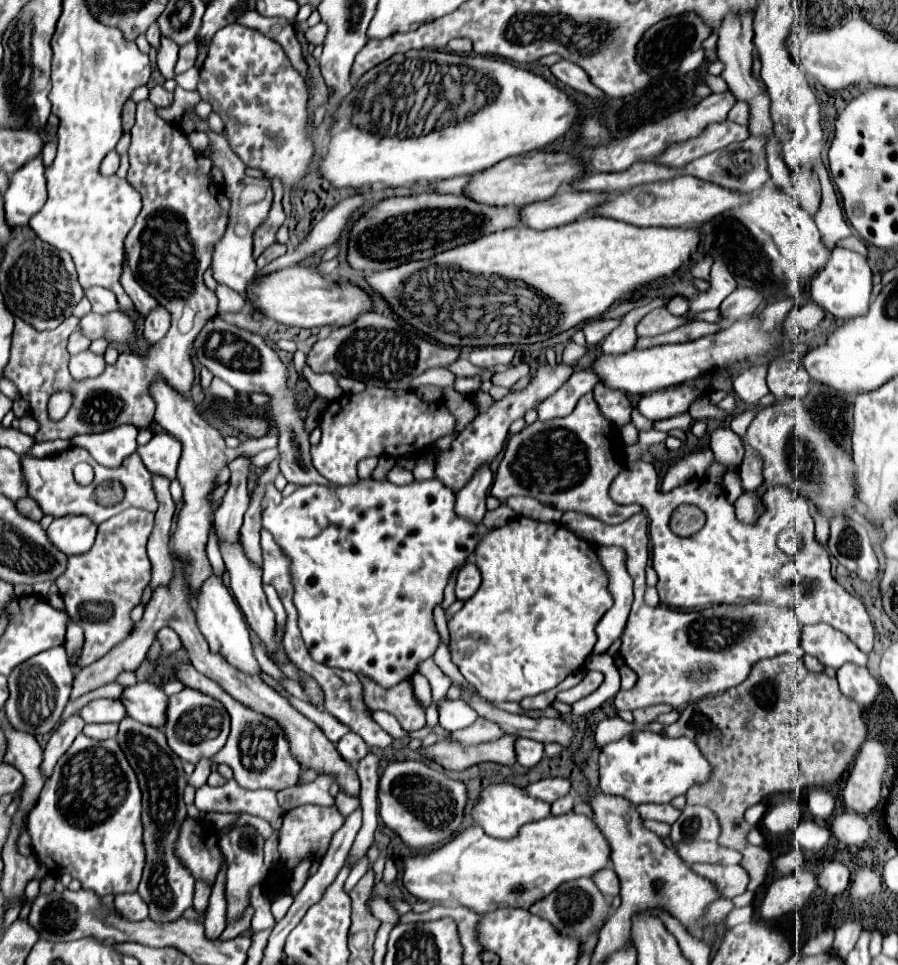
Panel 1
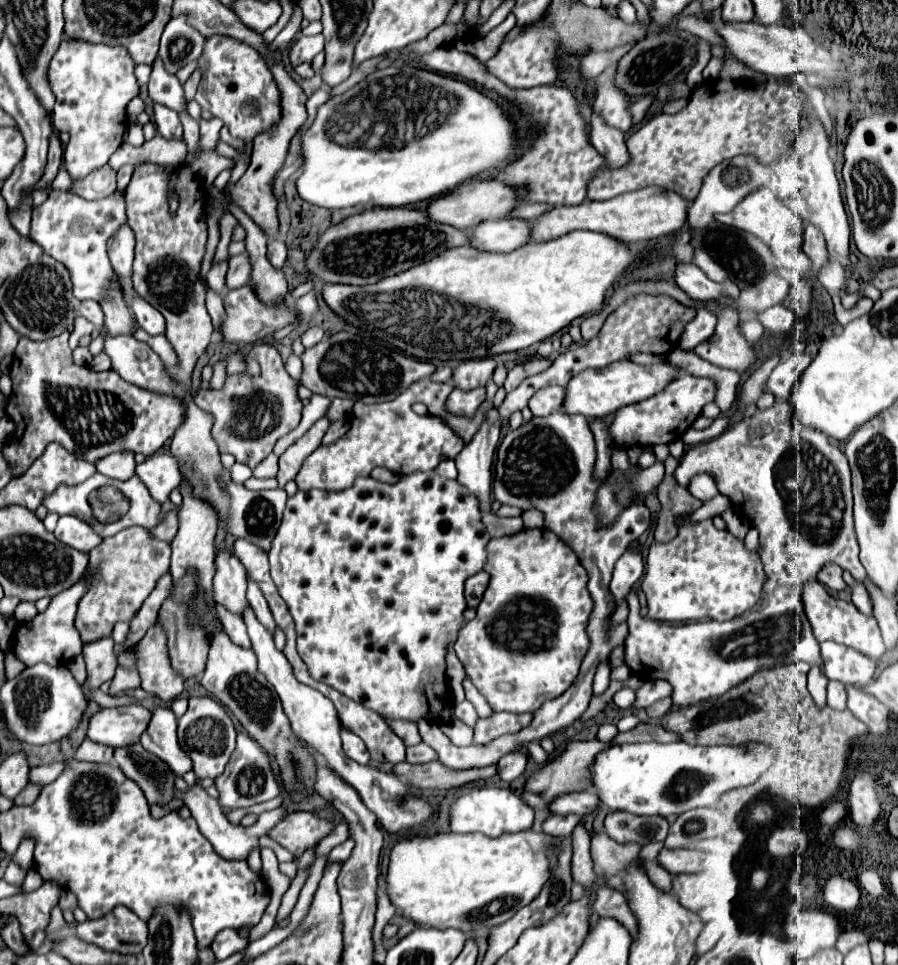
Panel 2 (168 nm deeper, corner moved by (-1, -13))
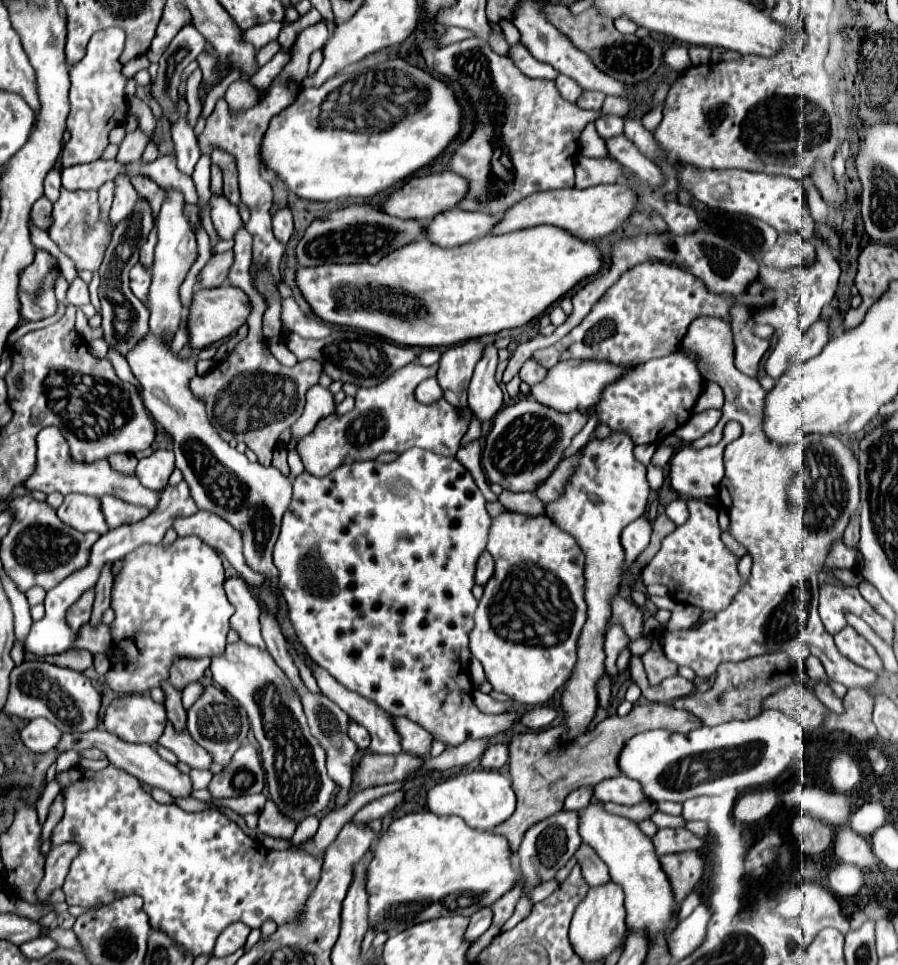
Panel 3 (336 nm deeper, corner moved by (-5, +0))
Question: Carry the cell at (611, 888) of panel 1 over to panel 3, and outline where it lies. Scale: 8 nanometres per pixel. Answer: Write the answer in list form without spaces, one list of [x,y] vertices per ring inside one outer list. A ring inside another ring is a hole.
[[[556,880],[543,882],[537,885],[529,893],[529,899],[531,904],[535,905],[536,903],[543,901],[543,899],[549,897],[549,893],[551,893],[553,889],[557,889],[559,885],[559,882],[557,882]]]

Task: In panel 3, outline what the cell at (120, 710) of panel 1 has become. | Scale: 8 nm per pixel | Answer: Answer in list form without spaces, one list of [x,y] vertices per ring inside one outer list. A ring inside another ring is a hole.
[[[149,695],[115,699],[103,715],[103,727],[129,743],[155,745],[167,725],[167,711]]]

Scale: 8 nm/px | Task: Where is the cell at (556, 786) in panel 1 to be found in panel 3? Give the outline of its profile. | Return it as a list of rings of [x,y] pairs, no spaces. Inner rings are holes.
[[[625,775],[601,781],[593,787],[593,797],[601,803],[613,801],[619,805],[637,805],[641,801],[647,801],[641,785],[635,779],[629,779]]]

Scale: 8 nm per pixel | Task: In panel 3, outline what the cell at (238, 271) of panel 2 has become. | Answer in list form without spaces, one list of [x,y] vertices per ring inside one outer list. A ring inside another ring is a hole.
[[[225,251],[225,253],[215,253],[209,257],[209,261],[205,263],[205,267],[199,273],[199,287],[219,287],[229,273],[229,267],[233,263],[233,253]]]

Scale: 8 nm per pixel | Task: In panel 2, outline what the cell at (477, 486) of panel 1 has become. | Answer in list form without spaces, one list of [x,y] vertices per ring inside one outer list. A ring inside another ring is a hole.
[[[493,408],[483,422],[481,430],[475,438],[457,454],[455,464],[459,470],[457,482],[469,490],[471,496],[477,498],[479,510],[491,510],[491,484],[493,484],[493,458],[501,440],[501,430],[497,424],[499,416]]]

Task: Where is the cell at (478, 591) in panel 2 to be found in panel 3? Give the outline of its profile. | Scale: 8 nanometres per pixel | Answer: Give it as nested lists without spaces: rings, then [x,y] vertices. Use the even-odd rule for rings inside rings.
[[[485,551],[485,553],[481,555],[481,559],[477,561],[477,569],[475,569],[475,583],[477,583],[477,585],[485,585],[485,583],[487,583],[487,579],[491,577],[491,573],[493,573],[493,557]]]

